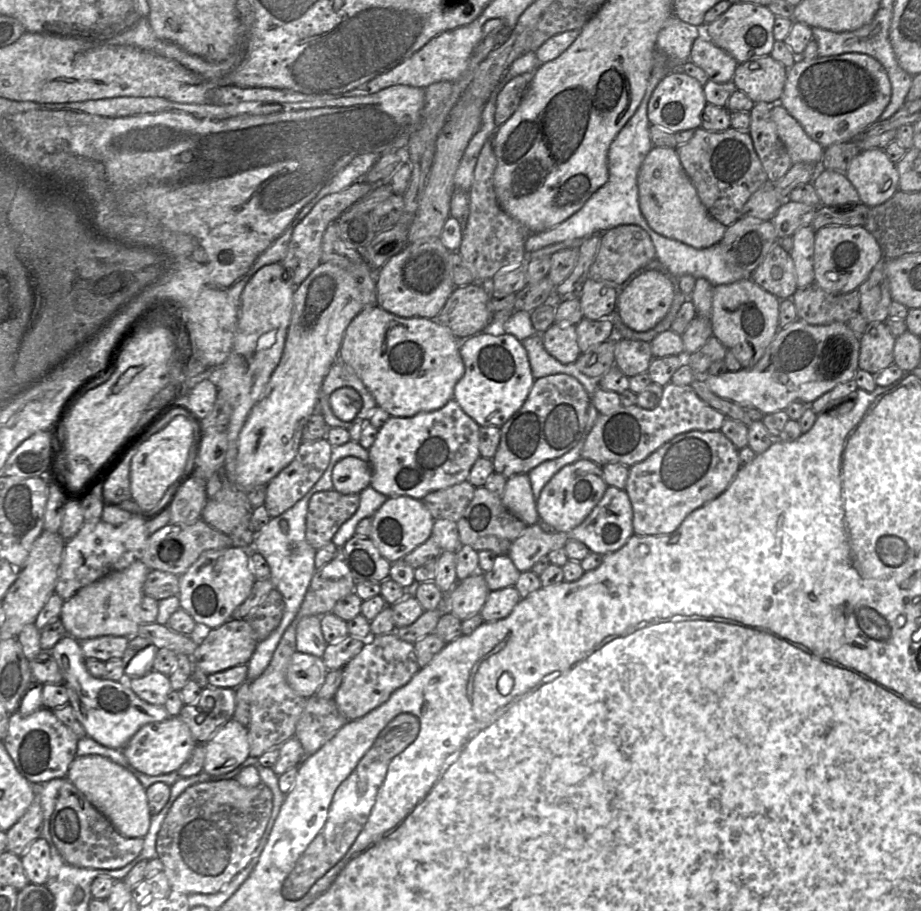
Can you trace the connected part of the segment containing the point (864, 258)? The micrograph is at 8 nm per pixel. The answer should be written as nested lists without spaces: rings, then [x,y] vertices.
[[[826,226],[815,234],[814,282],[830,294],[855,291],[883,260],[877,241],[864,226]]]

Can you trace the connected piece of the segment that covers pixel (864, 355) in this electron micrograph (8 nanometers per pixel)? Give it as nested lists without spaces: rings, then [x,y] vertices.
[[[868,323],[860,338],[859,369],[874,376],[894,363],[896,338],[886,323]]]

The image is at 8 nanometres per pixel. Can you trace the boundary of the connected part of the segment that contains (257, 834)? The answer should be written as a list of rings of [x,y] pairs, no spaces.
[[[239,782],[201,783],[185,790],[172,804],[156,841],[158,859],[174,894],[214,894],[226,887],[253,858],[273,813],[273,796],[262,785],[246,789]]]

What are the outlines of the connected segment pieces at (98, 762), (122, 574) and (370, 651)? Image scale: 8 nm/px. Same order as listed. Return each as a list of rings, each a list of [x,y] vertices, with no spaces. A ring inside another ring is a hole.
[[[98,755],[76,756],[66,779],[71,781],[87,800],[113,823],[123,837],[128,840],[146,837],[152,819],[148,792],[126,768]]]
[[[136,560],[125,569],[112,571],[104,577],[84,586],[71,598],[65,600],[60,620],[70,635],[78,641],[100,636],[132,637],[142,623],[140,605],[145,596],[143,586],[150,569]]]
[[[395,632],[372,636],[361,651],[342,668],[342,683],[334,700],[349,723],[367,719],[382,709],[397,691],[408,685],[420,669],[413,643],[400,639]]]

